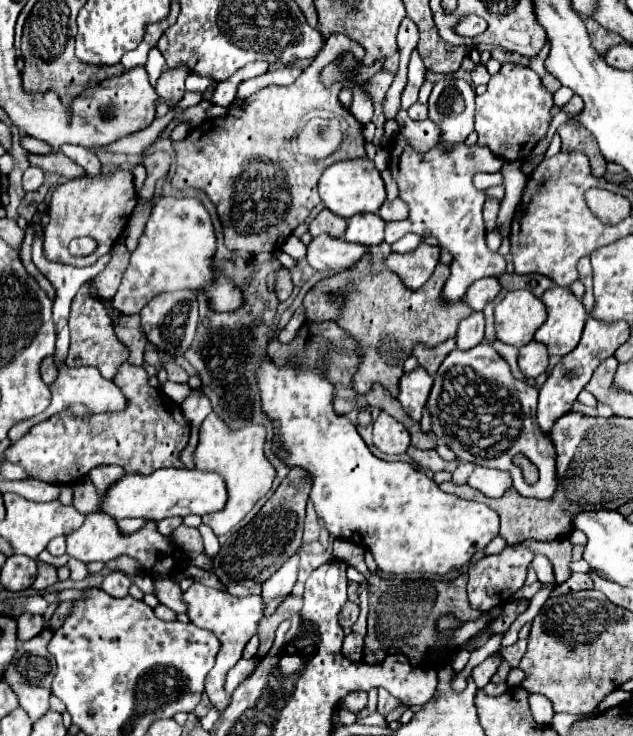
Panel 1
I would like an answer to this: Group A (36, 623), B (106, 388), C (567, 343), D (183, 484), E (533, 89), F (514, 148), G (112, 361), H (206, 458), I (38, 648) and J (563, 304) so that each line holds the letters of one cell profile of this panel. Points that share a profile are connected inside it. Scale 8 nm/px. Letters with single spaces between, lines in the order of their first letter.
A
B
C J
D
E F
G
H
I

